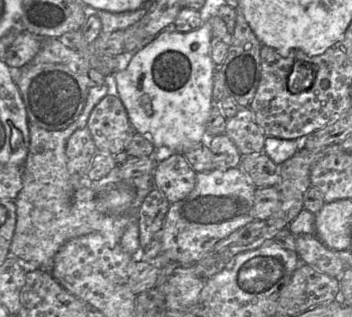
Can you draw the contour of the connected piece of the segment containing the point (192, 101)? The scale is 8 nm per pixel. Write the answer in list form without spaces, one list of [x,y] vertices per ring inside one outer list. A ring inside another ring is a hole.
[[[210,23],[201,24],[190,32],[178,32],[174,27],[165,29],[133,54],[124,70],[113,74],[118,97],[135,132],[146,136],[156,149],[167,148],[172,153],[183,153],[208,141],[206,127],[213,108],[214,71],[217,66],[211,57],[212,37]]]

